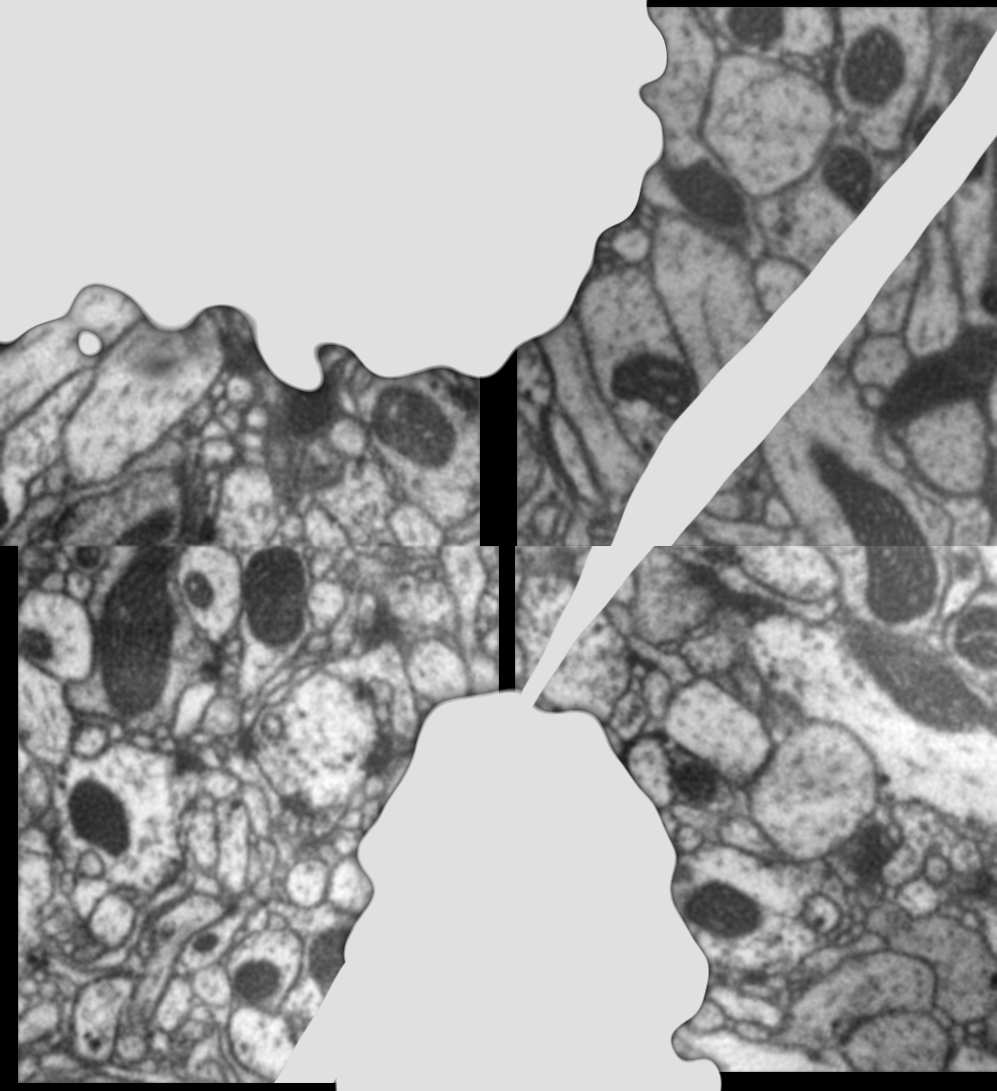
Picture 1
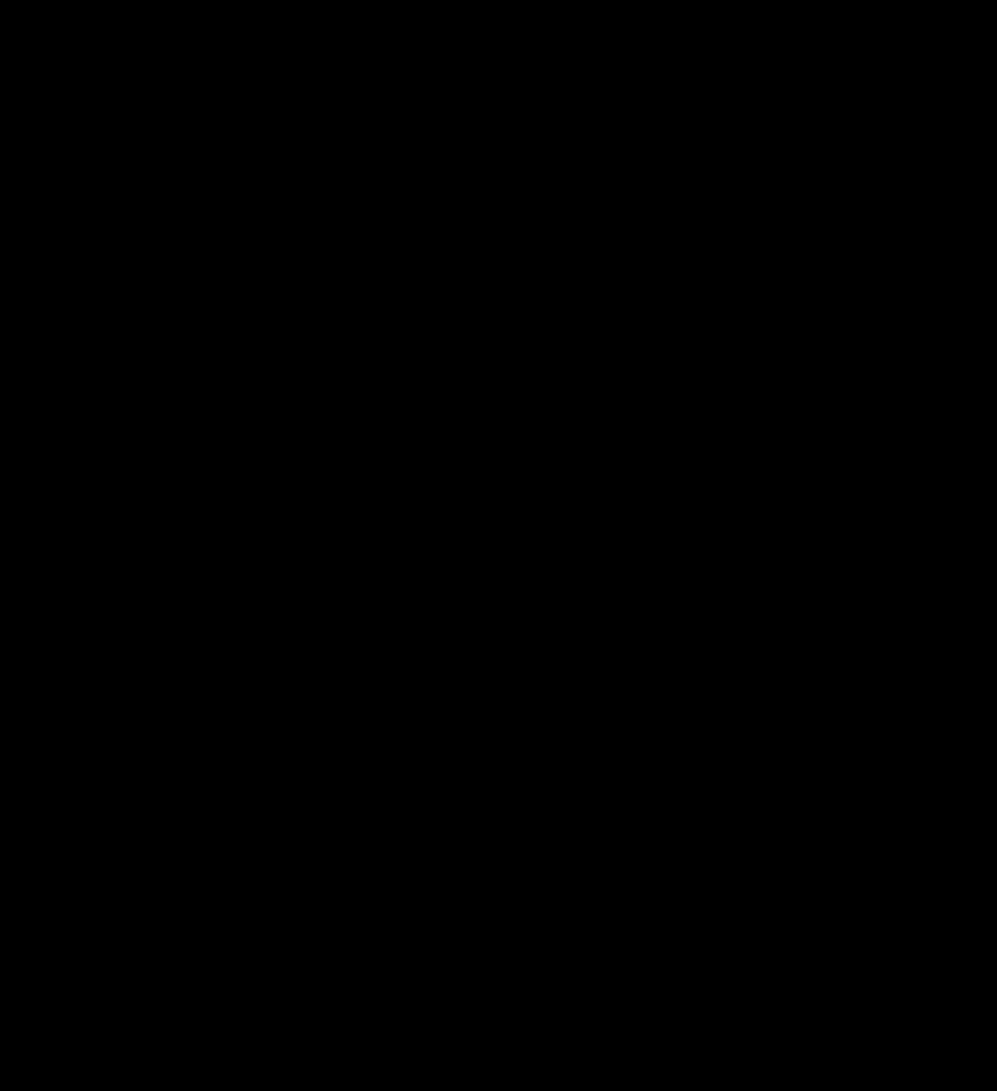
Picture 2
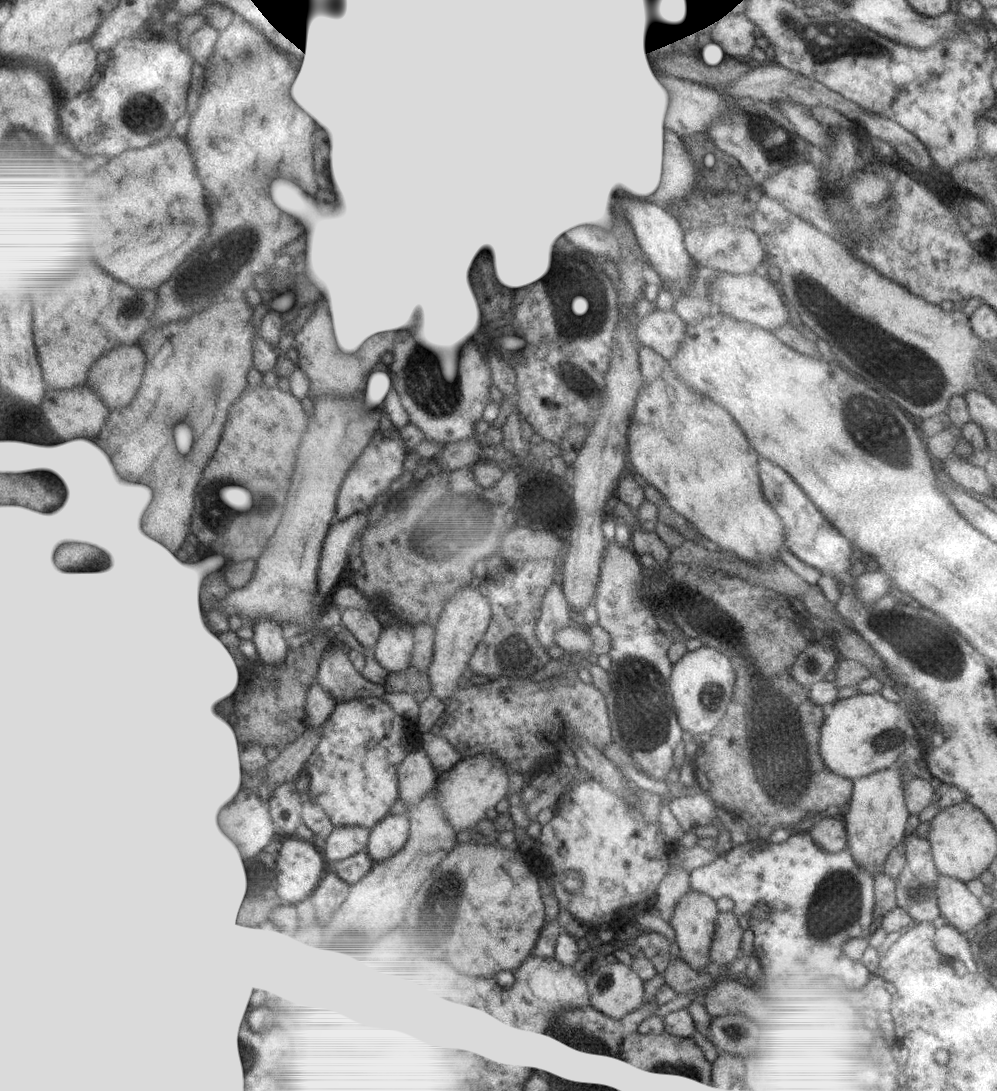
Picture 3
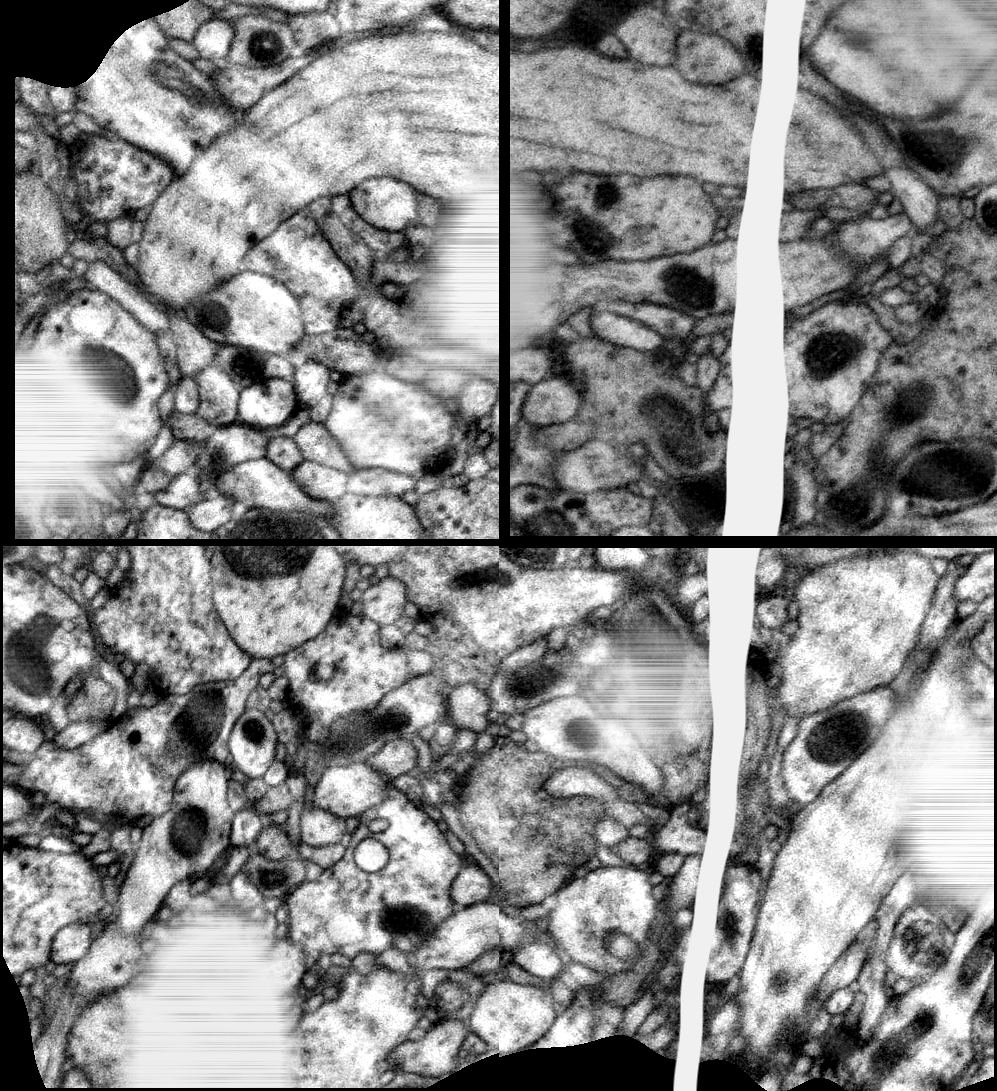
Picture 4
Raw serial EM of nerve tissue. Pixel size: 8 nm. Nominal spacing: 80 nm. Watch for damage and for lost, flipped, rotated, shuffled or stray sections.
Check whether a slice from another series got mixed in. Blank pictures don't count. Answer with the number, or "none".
none

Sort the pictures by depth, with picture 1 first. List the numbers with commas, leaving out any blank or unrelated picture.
1, 3, 4

